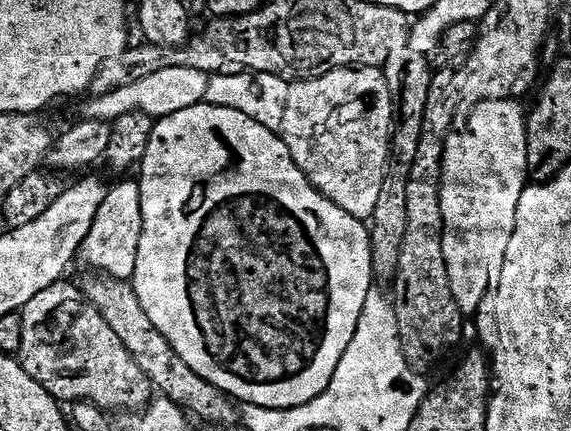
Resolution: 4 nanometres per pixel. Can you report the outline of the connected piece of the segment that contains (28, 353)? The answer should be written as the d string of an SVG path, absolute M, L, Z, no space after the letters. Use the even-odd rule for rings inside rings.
M63 281L63 291L45 289L24 305L25 333L21 333L17 358L25 373L57 400L96 403L112 412L138 412L153 398L151 379L92 303L71 303L79 290L73 282Z

